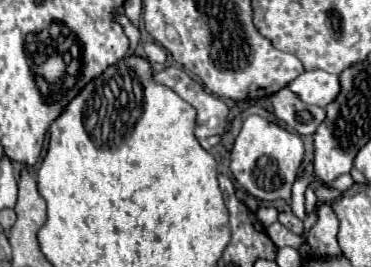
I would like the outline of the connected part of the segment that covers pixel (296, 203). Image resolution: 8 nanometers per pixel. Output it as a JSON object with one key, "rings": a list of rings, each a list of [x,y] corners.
{"rings":[[[314,175],[297,179],[292,187],[291,204],[292,212],[302,221],[307,218],[305,210],[305,191],[311,182],[320,182]]]}

